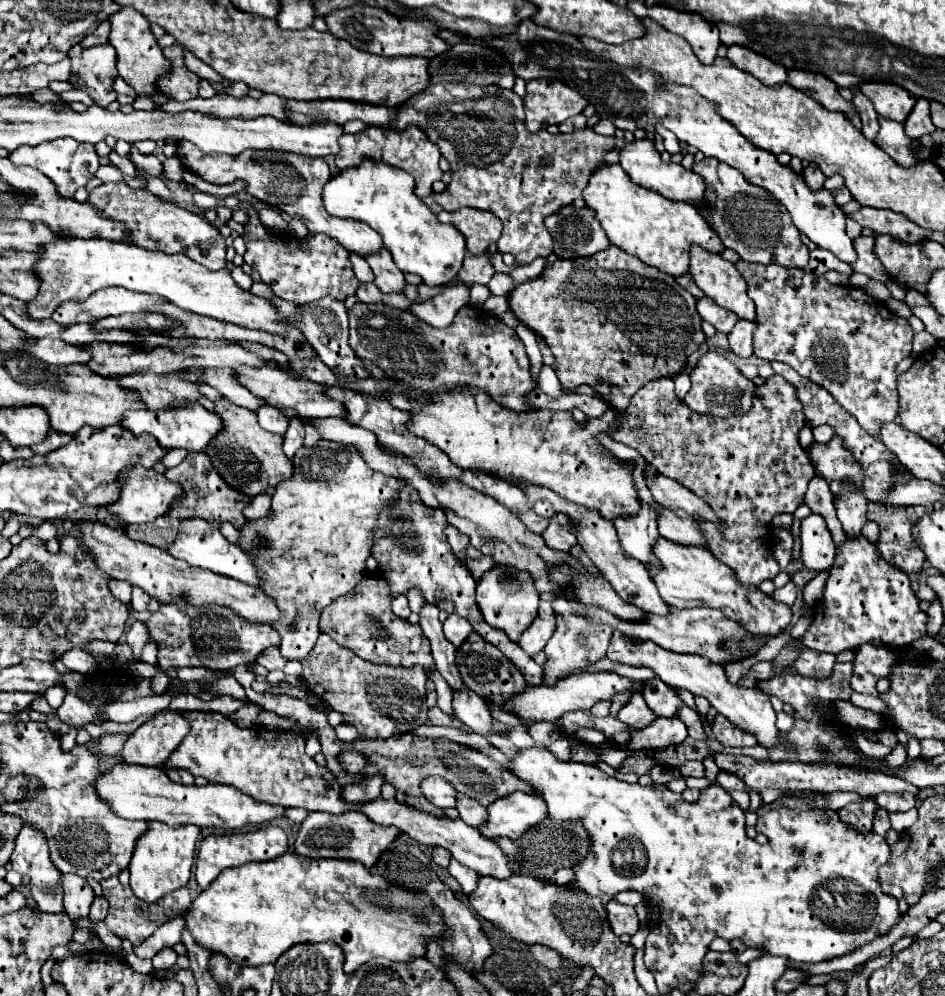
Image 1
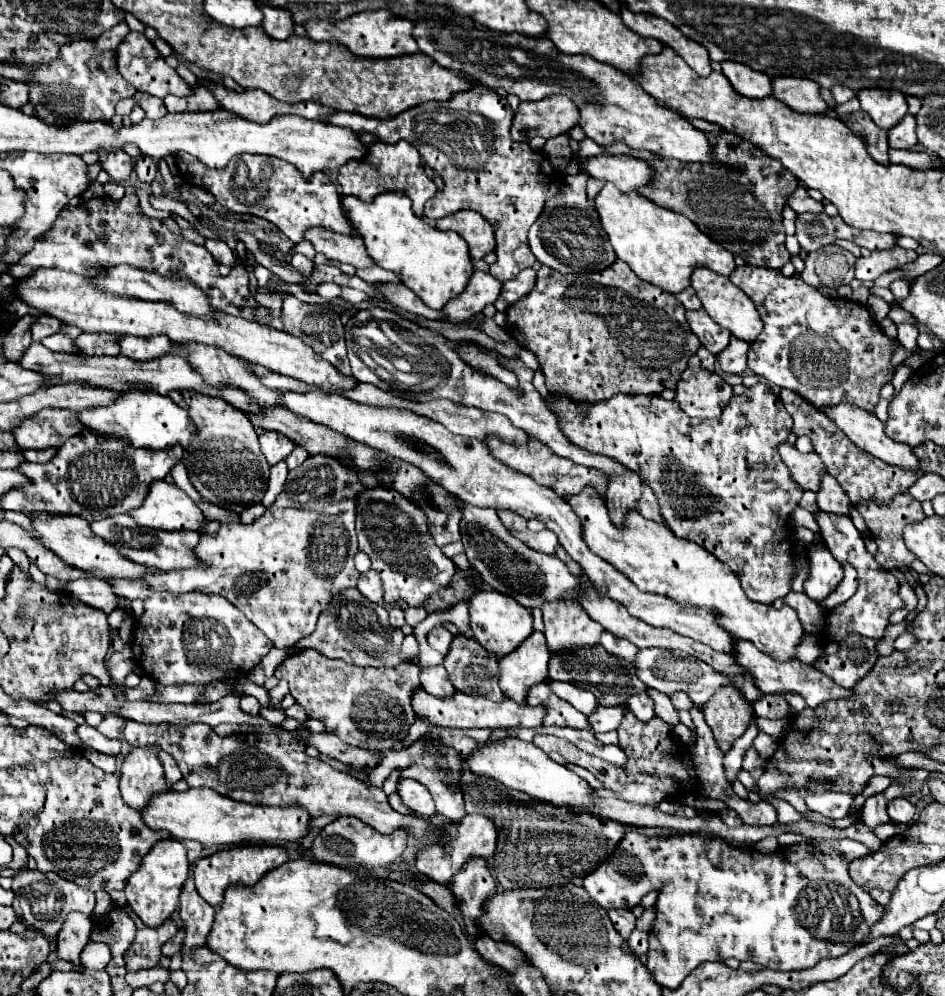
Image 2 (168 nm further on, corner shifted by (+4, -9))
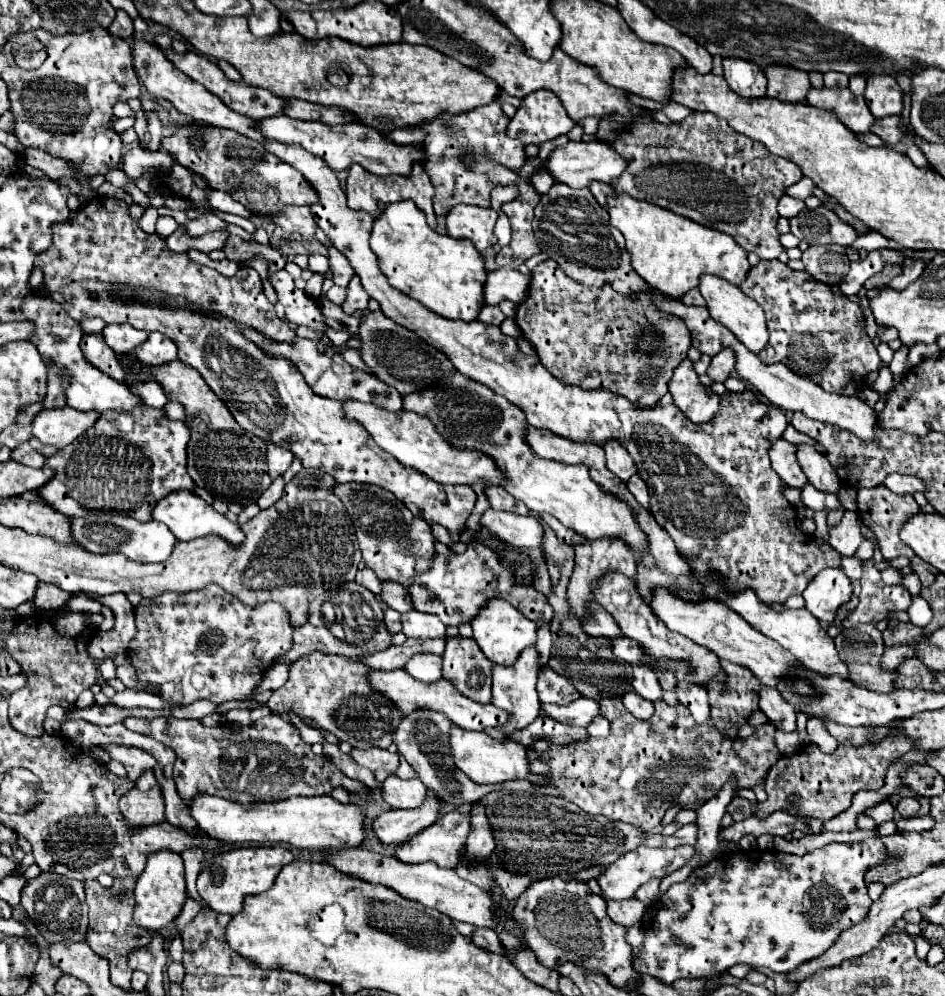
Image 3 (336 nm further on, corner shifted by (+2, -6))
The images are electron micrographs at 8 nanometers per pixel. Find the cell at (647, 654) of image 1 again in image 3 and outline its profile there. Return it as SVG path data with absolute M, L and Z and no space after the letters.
M593 605L593 617L589 617L589 621L585 621L583 629L595 637L609 637L609 639L623 637L619 625L613 621L609 611L605 611L601 605Z

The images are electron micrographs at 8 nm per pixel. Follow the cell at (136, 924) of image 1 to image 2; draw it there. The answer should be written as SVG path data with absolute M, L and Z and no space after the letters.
M125 906L127 914L135 920L137 924L137 938L131 944L131 948L125 952L125 968L127 970L147 970L147 968L157 968L161 960L161 946L177 934L175 922L167 920L159 928L147 928L143 922L131 912L129 906Z

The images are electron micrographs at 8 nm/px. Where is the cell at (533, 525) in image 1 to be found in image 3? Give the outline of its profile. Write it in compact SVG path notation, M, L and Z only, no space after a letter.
M493 487L493 489L485 489L485 495L491 503L493 509L499 511L509 511L509 513L519 513L519 515L529 515L529 509L525 503L517 501L513 495L509 495L503 487Z

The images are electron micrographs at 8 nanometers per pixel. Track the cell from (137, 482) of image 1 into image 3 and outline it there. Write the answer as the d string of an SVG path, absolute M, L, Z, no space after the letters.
M171 491L167 497L163 497L161 501L155 503L153 519L159 521L159 523L165 523L175 533L175 537L179 541L191 541L195 537L203 537L203 535L209 535L209 533L217 533L217 535L225 537L227 541L231 541L233 545L241 543L241 539L243 539L239 525L231 523L225 515L217 513L209 503L205 503L193 491Z

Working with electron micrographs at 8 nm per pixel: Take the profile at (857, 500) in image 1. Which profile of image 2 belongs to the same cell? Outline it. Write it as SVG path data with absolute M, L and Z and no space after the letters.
M825 474L821 478L821 486L817 490L817 506L825 512L837 512L837 514L849 514L849 496L841 490L837 480L831 474Z

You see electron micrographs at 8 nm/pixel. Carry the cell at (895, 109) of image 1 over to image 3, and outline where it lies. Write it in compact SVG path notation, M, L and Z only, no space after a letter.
M869 77L865 101L877 119L901 115L903 111L903 91L895 77Z

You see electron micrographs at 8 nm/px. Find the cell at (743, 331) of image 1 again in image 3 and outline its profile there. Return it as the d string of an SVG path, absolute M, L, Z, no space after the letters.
M723 349L723 351L719 351L711 359L711 365L707 369L707 375L713 381L721 381L723 383L733 371L735 371L735 351L733 349Z

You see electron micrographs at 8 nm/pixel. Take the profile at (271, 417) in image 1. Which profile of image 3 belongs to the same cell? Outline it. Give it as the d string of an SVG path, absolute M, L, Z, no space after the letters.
M269 443L267 445L267 463L269 463L269 477L279 477L287 471L287 467L293 461L293 453L289 449L283 449L281 445Z

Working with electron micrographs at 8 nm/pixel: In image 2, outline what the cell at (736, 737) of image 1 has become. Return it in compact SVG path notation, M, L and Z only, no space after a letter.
M733 686L715 692L715 696L711 696L703 708L705 720L711 726L717 742L733 744L739 736L745 734L753 718L752 704Z

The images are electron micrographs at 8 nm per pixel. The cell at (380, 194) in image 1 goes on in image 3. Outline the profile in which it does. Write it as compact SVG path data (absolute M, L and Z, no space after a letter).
M413 201L389 203L381 209L371 231L371 249L395 289L443 317L463 321L477 319L487 277L481 253L477 253L469 239L453 239L451 235L433 231L425 221L425 213L421 213Z

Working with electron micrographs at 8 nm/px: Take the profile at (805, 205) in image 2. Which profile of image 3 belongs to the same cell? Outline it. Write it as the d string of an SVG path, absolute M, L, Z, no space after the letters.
M783 195L779 199L779 205L777 205L777 211L781 213L781 217L795 217L801 209L805 209L805 203L801 199L795 199L795 197L789 197L789 195Z

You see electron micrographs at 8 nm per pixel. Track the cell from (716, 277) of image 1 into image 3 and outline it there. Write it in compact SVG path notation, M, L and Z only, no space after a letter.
M701 275L701 283L699 283L699 291L707 301L707 309L711 313L711 317L719 323L723 323L749 351L759 353L765 345L767 345L767 325L765 325L765 313L763 309L751 299L747 297L737 285L717 277L717 275Z

